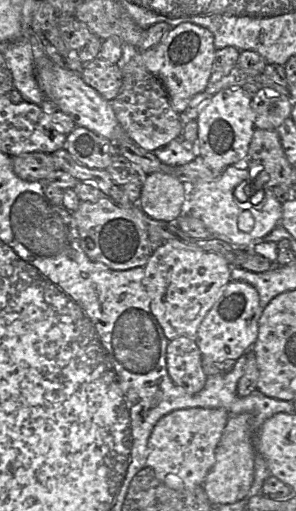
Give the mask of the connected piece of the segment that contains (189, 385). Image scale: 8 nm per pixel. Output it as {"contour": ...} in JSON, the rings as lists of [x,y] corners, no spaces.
{"contour":[[[178,337],[170,340],[166,350],[166,366],[172,382],[187,394],[197,394],[204,388],[207,376],[194,339]]]}

